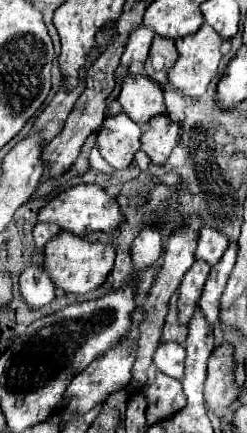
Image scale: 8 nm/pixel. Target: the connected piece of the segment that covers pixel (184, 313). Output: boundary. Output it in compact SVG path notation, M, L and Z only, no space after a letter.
M195 260L193 266L183 276L183 282L179 286L179 322L187 324L197 308L197 302L201 298L205 280L209 276L211 266L203 260Z

